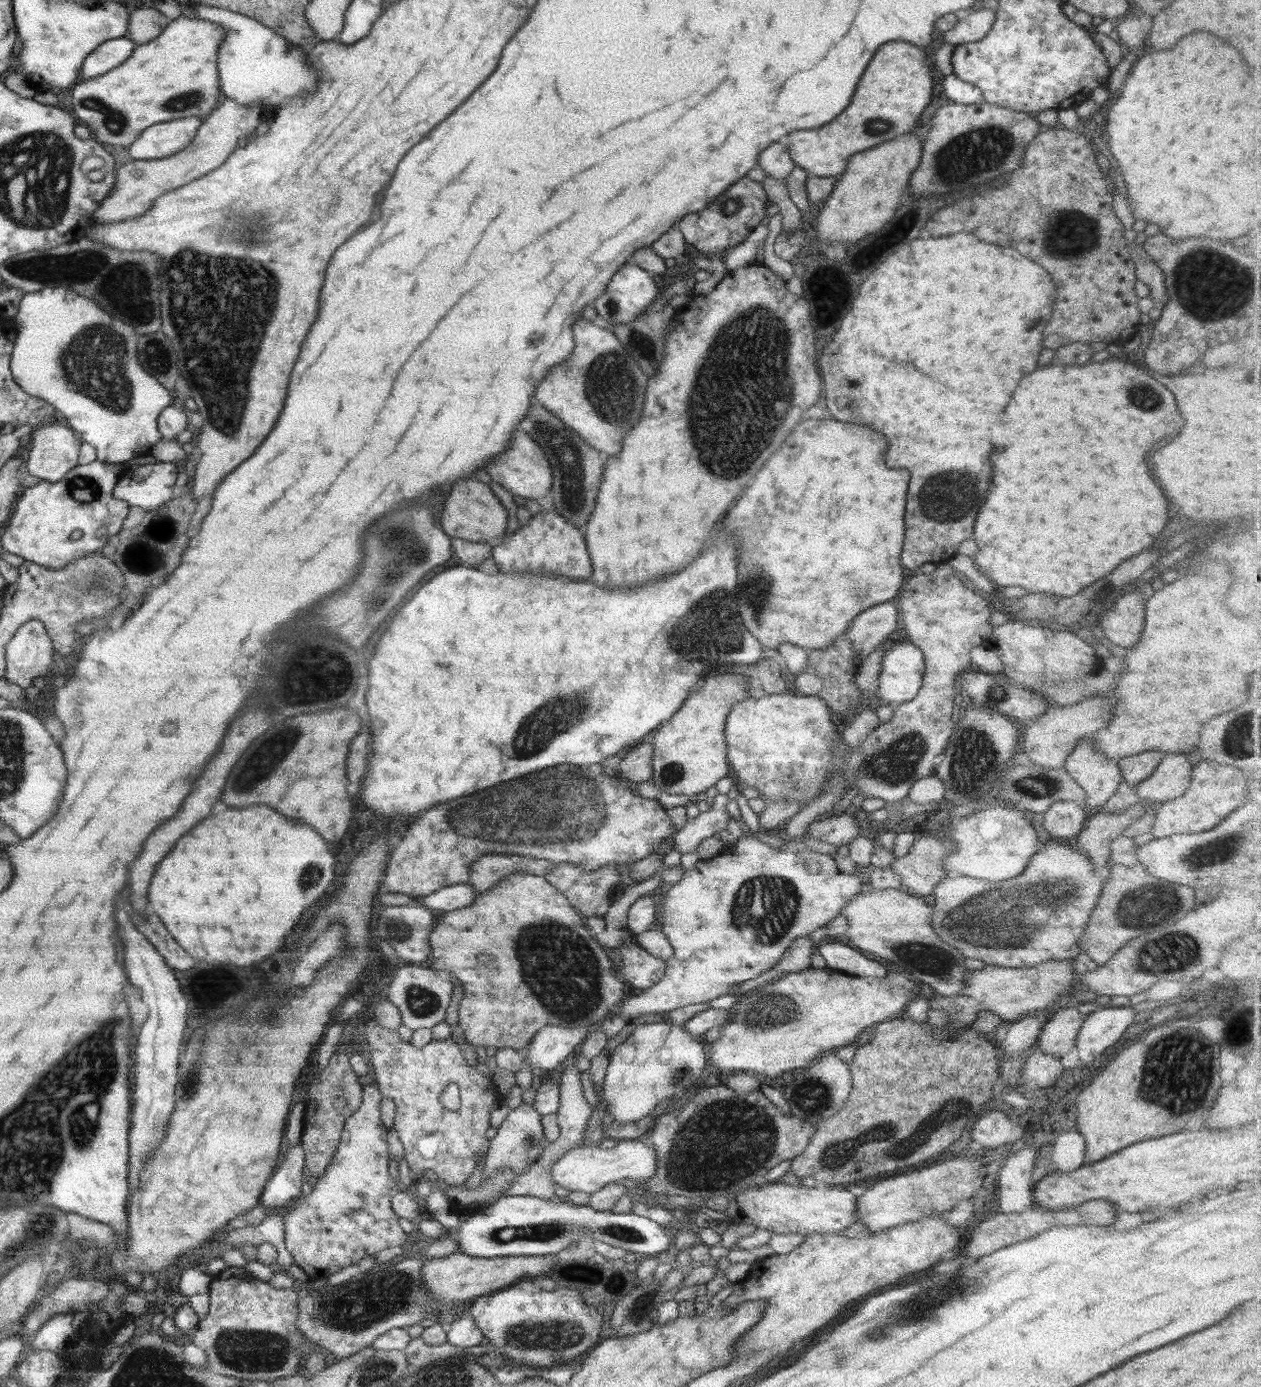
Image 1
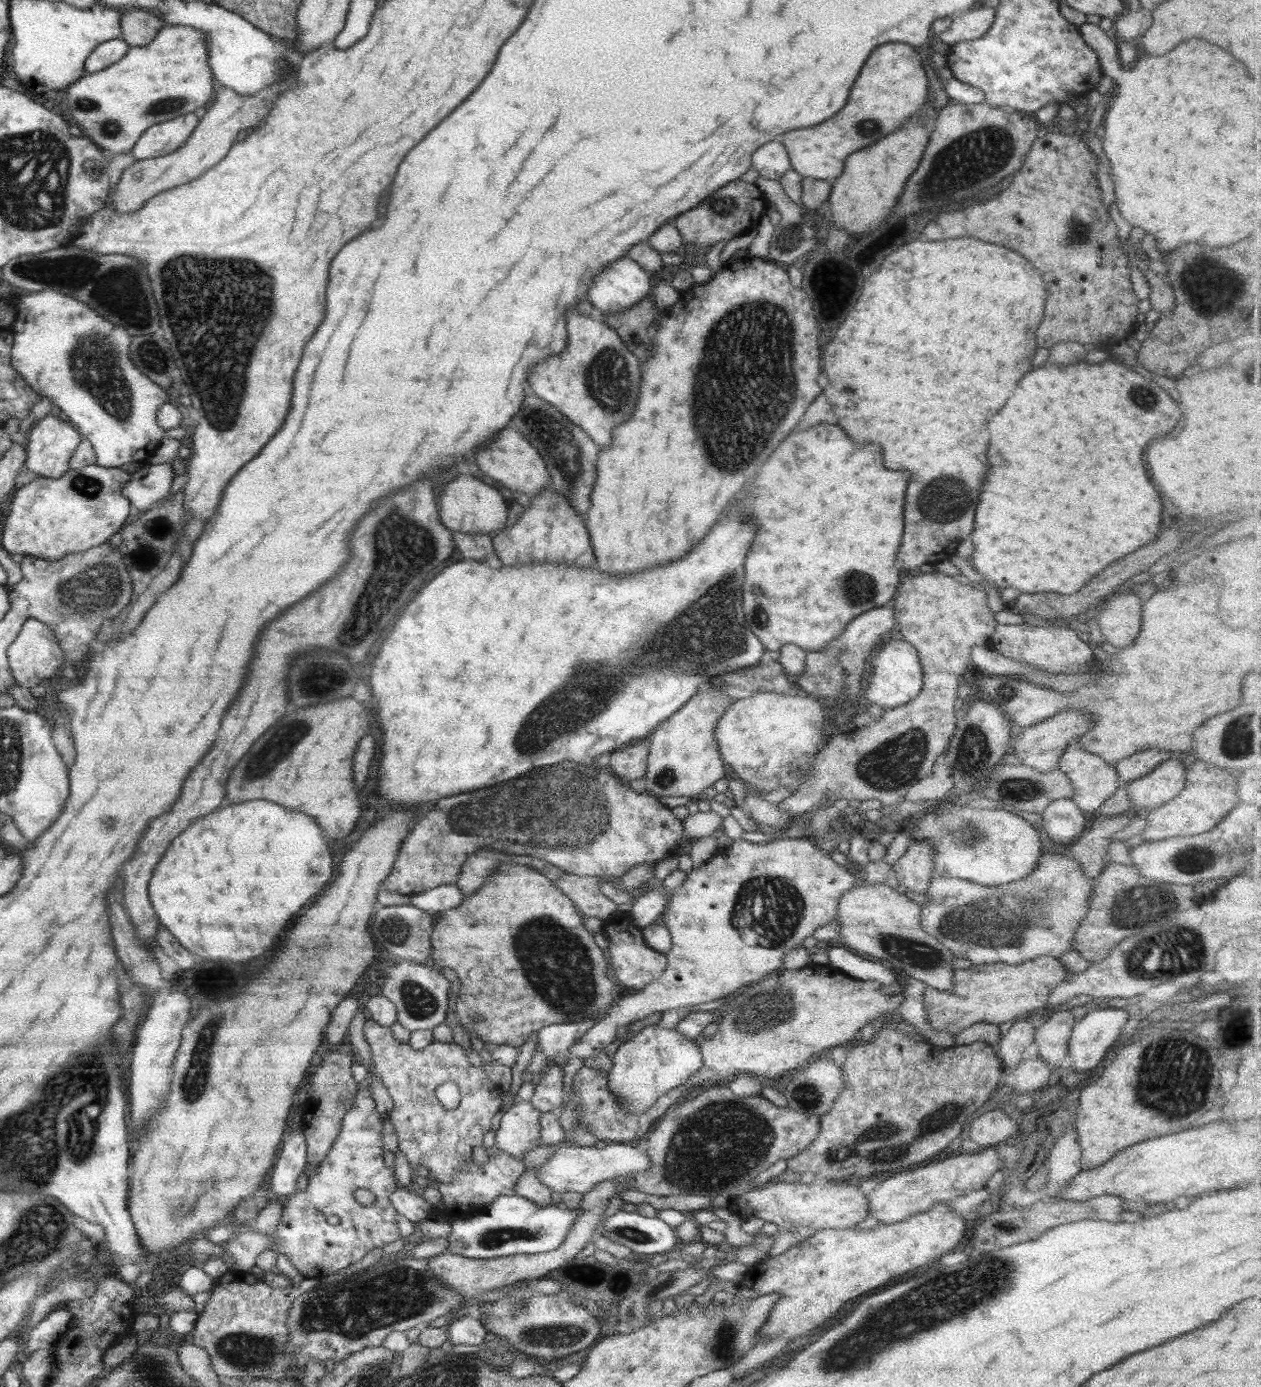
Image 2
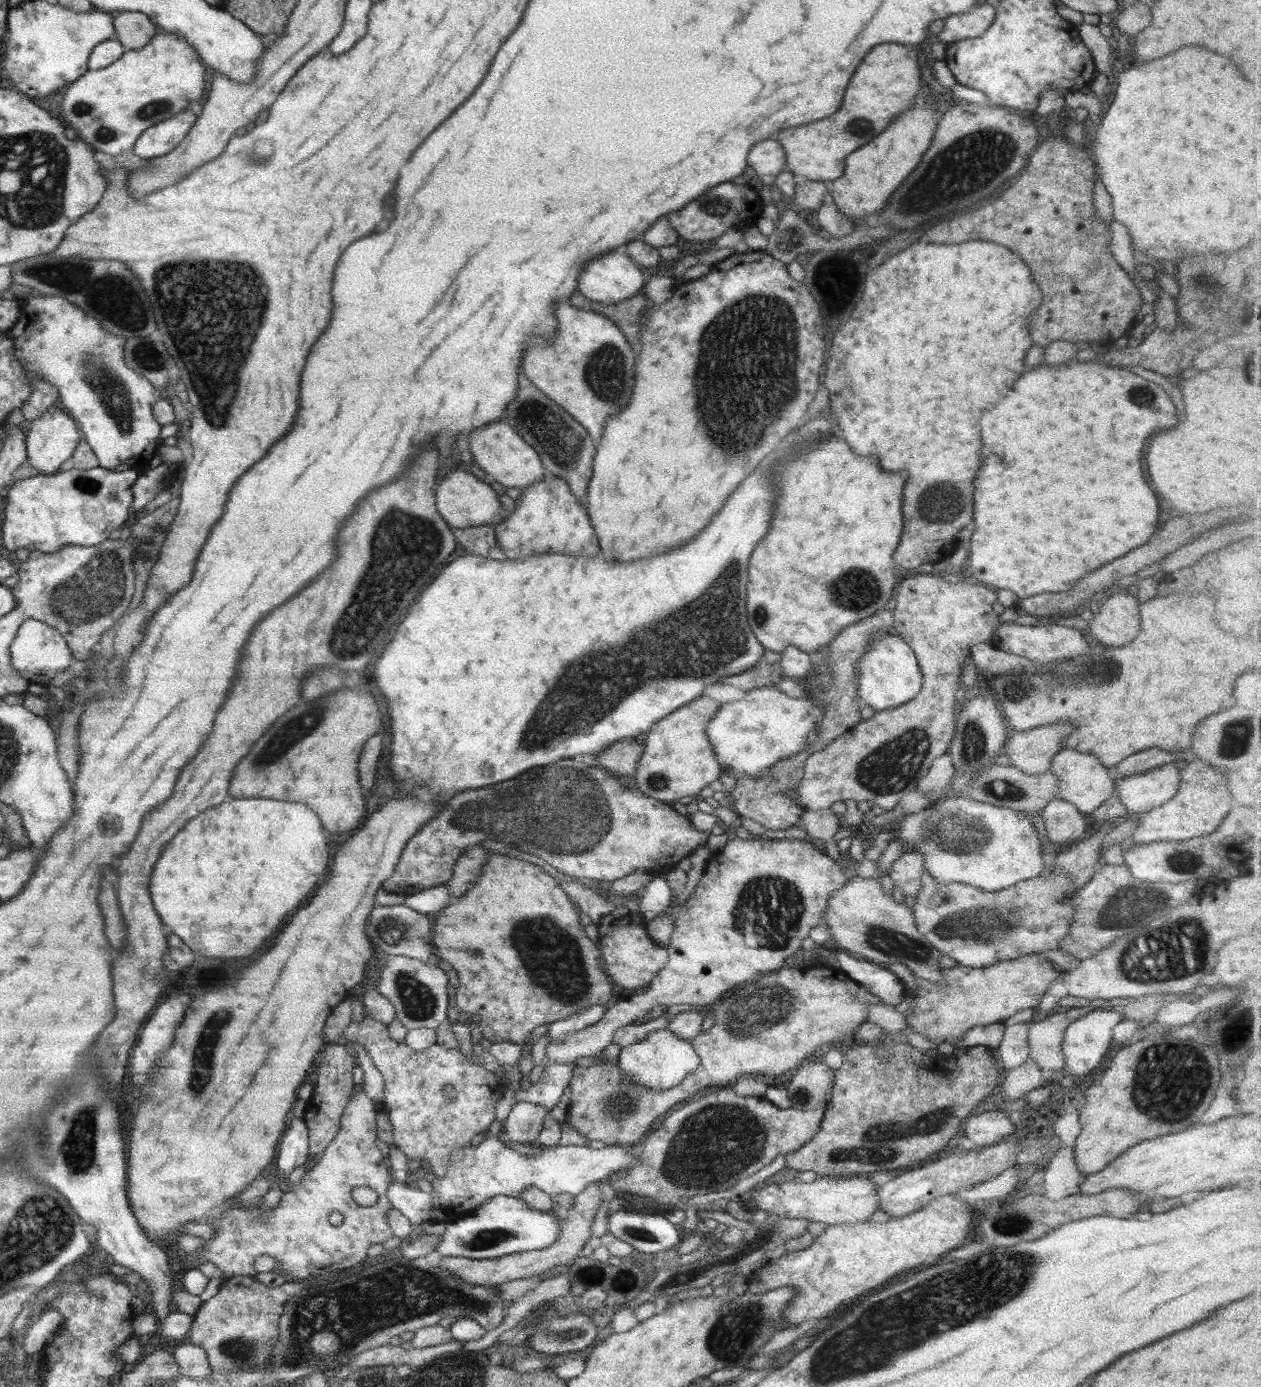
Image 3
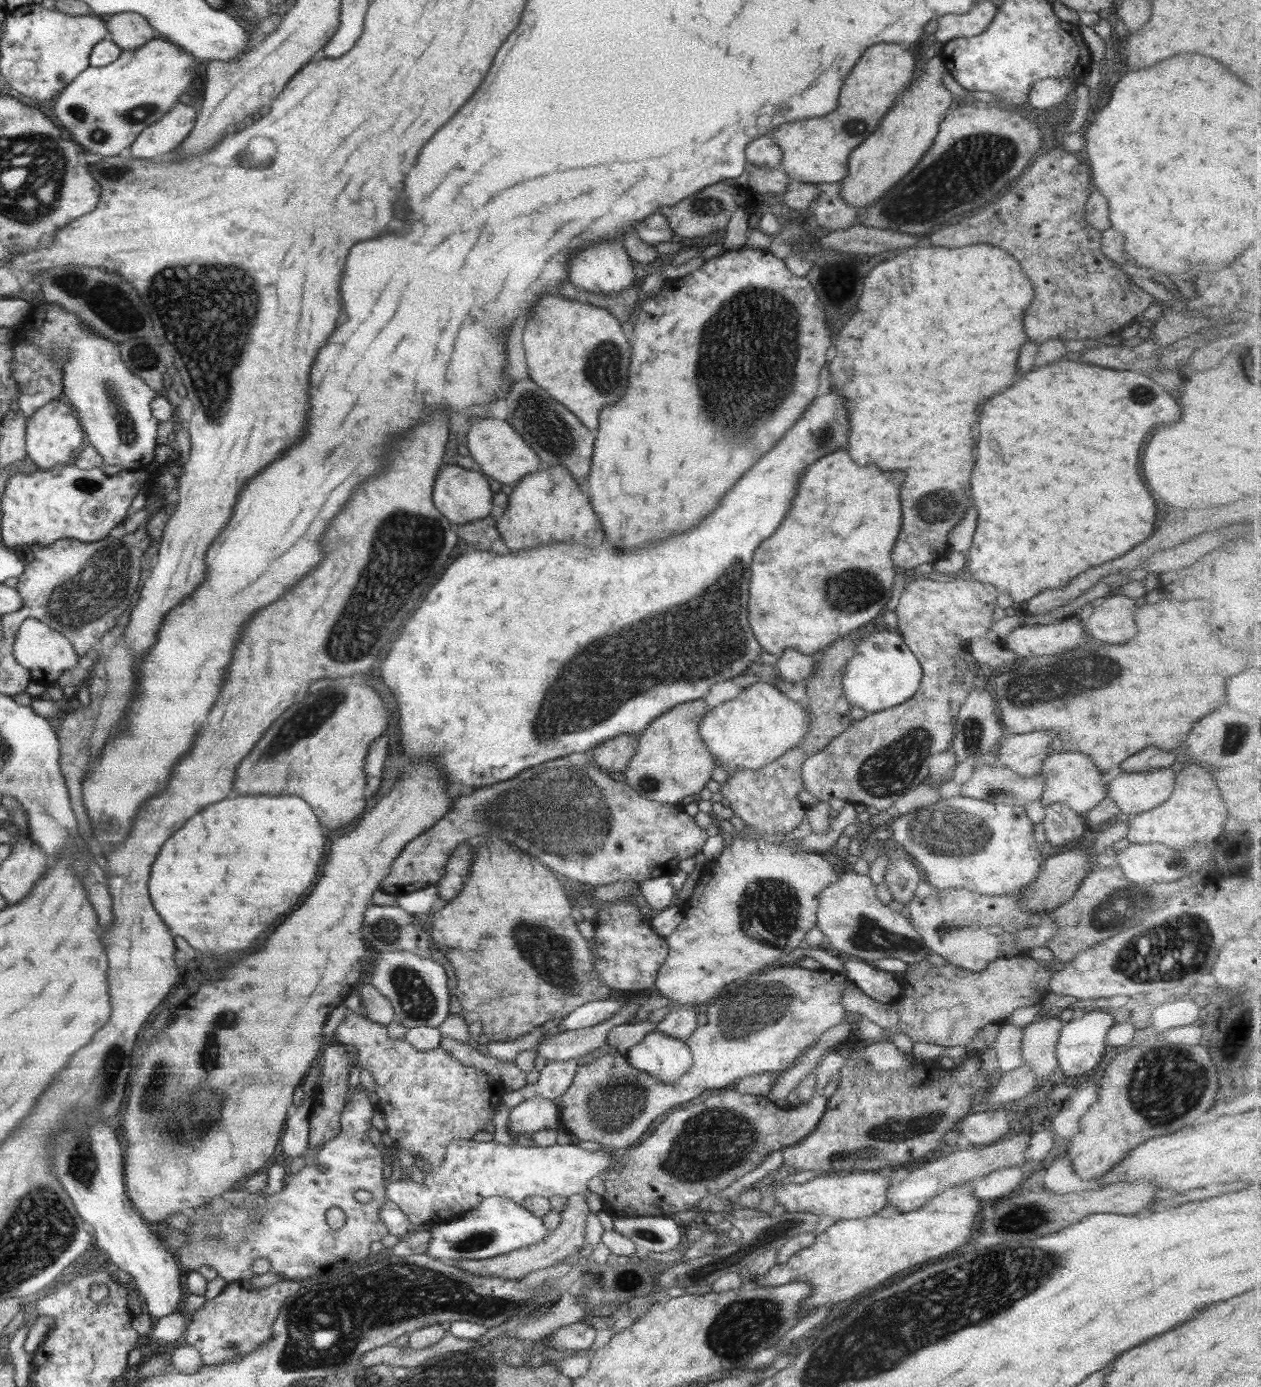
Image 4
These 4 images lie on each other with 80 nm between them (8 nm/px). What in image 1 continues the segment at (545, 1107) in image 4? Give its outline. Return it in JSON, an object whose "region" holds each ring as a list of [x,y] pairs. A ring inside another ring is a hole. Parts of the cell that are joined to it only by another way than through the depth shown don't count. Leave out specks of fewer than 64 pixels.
{"region":[[[522,1103],[507,1114],[505,1121],[496,1129],[494,1138],[489,1141],[489,1149],[484,1163],[484,1177],[494,1175],[494,1171],[508,1167],[516,1171],[516,1176],[522,1174],[540,1160],[542,1152],[549,1145],[541,1123],[542,1115],[530,1104]]]}

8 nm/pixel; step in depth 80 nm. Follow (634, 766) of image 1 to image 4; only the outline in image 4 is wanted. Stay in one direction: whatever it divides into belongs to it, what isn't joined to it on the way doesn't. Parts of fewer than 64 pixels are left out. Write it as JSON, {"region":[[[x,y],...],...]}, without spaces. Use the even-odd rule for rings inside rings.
{"region":[[[621,734],[602,744],[590,753],[590,763],[606,772],[625,772],[627,763],[638,748],[639,739],[635,734]]]}

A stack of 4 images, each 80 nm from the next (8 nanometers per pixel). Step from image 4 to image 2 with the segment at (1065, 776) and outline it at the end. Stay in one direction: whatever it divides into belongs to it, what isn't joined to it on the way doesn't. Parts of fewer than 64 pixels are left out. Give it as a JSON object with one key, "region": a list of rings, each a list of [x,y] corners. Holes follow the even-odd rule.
{"region":[[[1072,741],[1060,757],[1058,769],[1064,773],[1073,784],[1074,794],[1072,799],[1083,812],[1097,812],[1119,787],[1120,778],[1118,776],[1115,765],[1109,765],[1102,757],[1092,754],[1090,751],[1084,750],[1079,742]]]}

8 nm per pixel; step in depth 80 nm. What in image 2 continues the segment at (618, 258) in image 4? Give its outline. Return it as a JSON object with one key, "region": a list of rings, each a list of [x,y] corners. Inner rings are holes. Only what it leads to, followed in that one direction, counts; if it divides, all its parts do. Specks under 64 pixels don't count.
{"region":[[[623,255],[622,258],[611,262],[610,266],[603,268],[603,271],[591,280],[593,283],[588,289],[587,299],[603,313],[616,314],[626,310],[643,298],[653,296],[652,283],[645,271],[637,262]]]}

